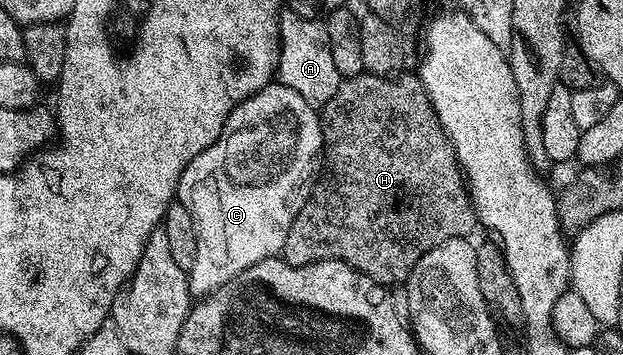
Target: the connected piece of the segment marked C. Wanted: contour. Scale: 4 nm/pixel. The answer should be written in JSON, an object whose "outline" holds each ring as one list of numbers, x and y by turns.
{"outline":[[280,83,264,85,258,93,234,107,219,139,187,163,177,184,176,200,187,207,191,223,195,223,195,263,187,270,189,291,194,298,209,296,223,287,223,283,235,279,235,275,247,271,247,267,255,267,255,263,276,257,284,250,291,220,289,196,308,171,313,156,316,153,318,156,322,149,318,110,291,87]]}

